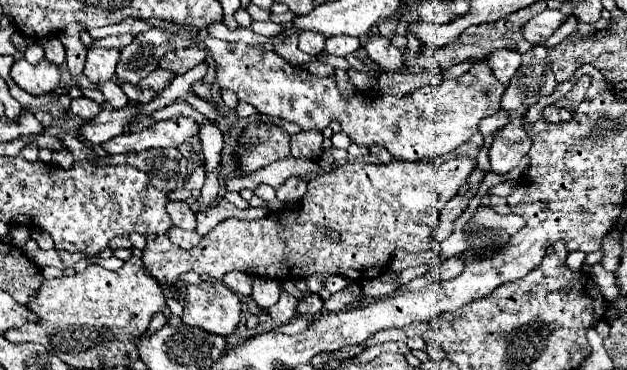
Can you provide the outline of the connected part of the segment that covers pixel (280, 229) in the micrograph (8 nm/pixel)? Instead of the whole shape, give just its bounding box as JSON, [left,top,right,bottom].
[143,157,477,285]

